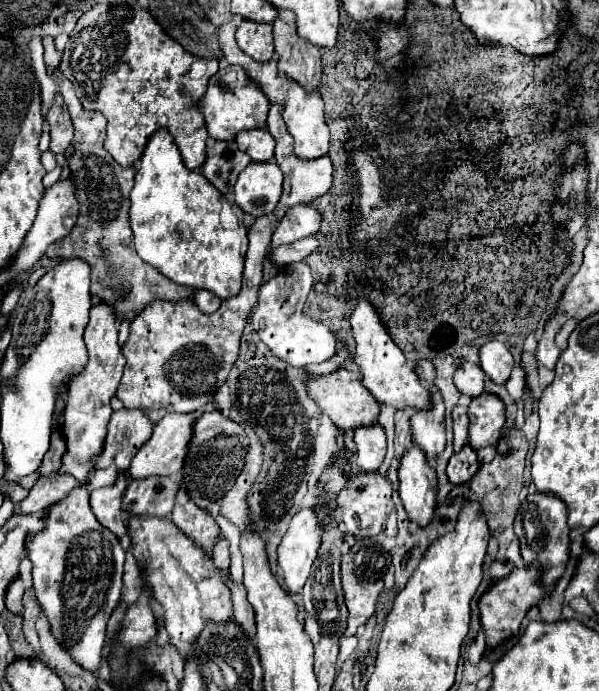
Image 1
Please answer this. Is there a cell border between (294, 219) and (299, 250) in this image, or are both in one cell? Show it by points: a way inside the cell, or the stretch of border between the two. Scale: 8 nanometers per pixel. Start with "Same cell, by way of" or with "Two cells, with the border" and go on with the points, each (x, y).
Two cells, with the border (270, 249), (279, 246), (284, 246), (285, 244), (290, 244), (291, 242), (296, 242), (297, 240), (308, 238), (309, 236), (315, 235)

